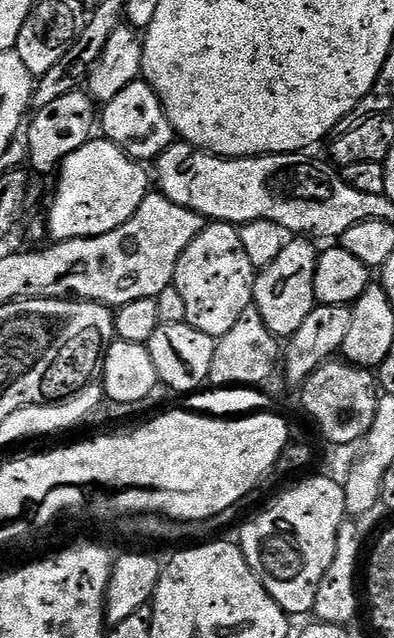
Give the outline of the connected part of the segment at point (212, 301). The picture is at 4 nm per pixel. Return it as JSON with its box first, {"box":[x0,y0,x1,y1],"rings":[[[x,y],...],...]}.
{"box":[174,223,258,339],"rings":[[[208,223],[182,251],[174,284],[186,302],[186,322],[198,331],[219,339],[242,319],[242,311],[253,304],[258,270],[250,263],[242,247],[239,228],[227,223]]]}

